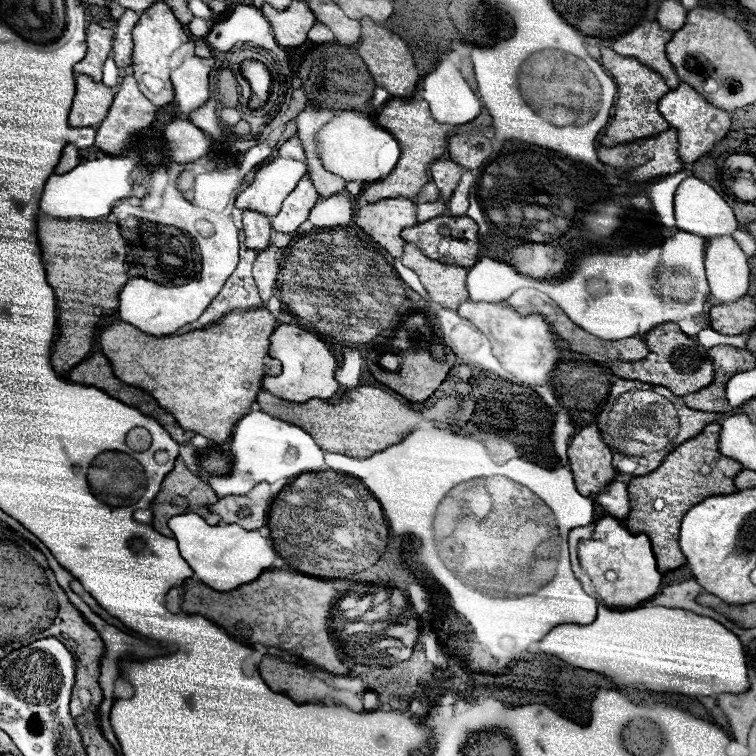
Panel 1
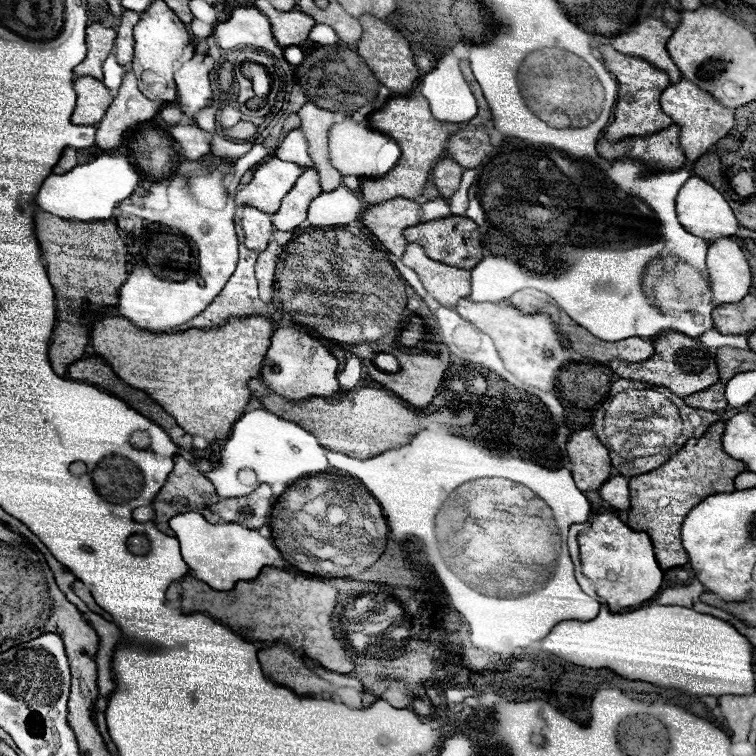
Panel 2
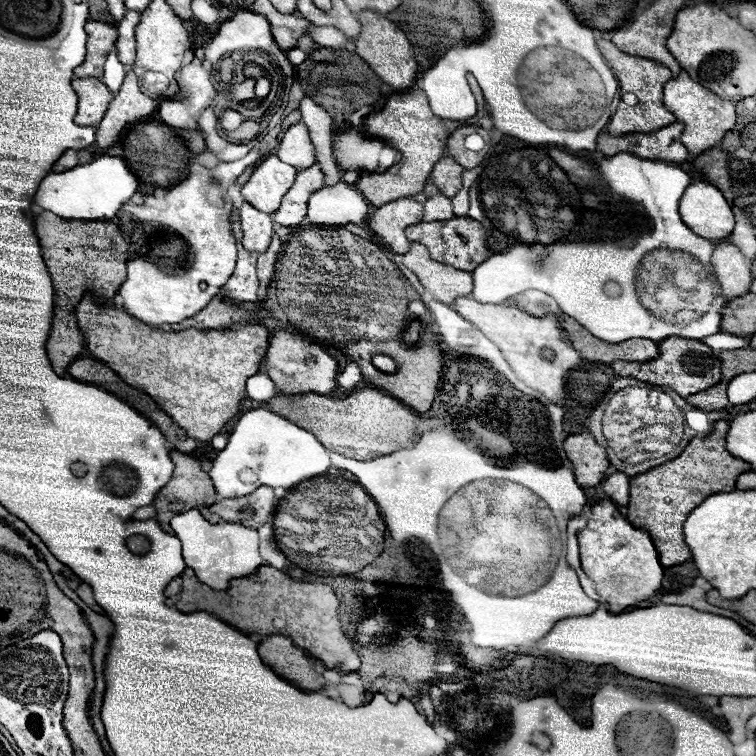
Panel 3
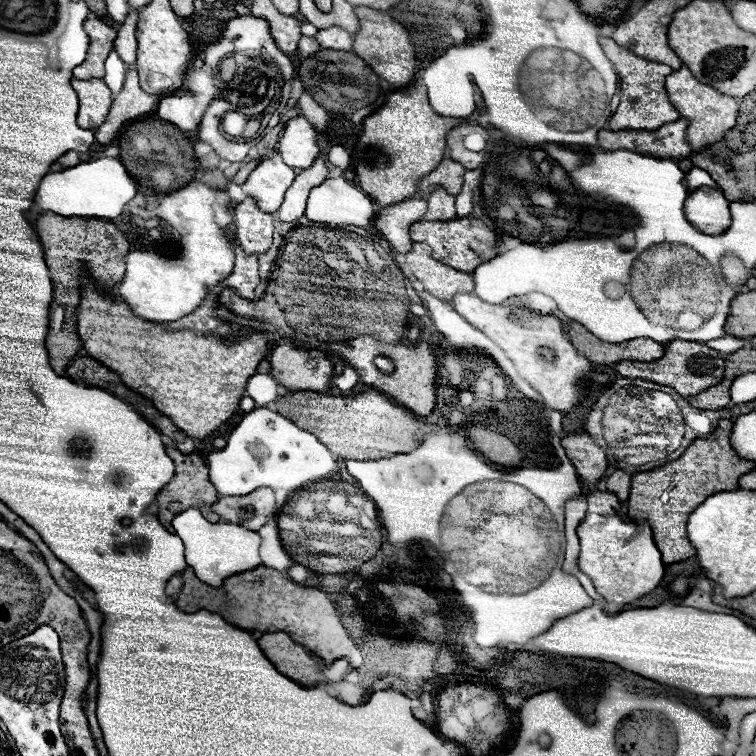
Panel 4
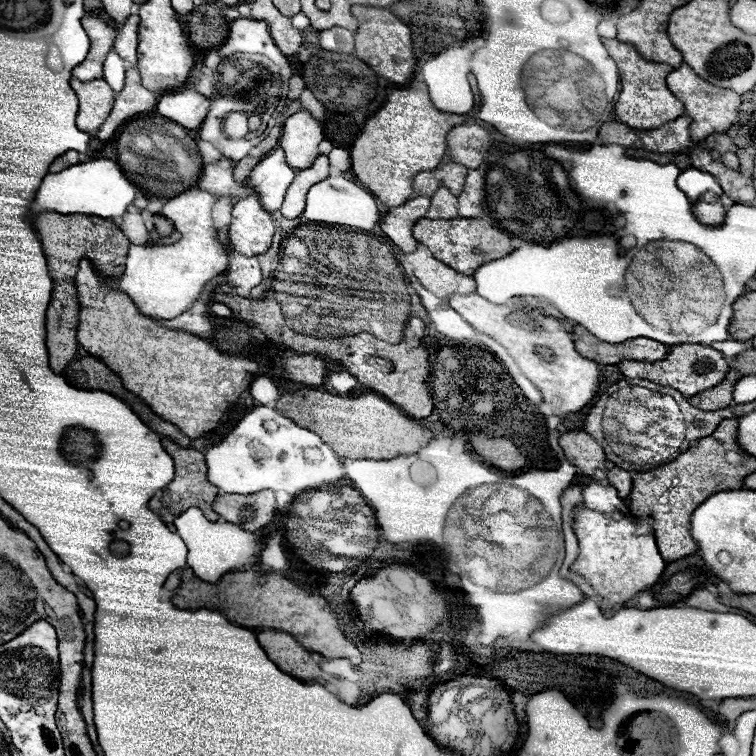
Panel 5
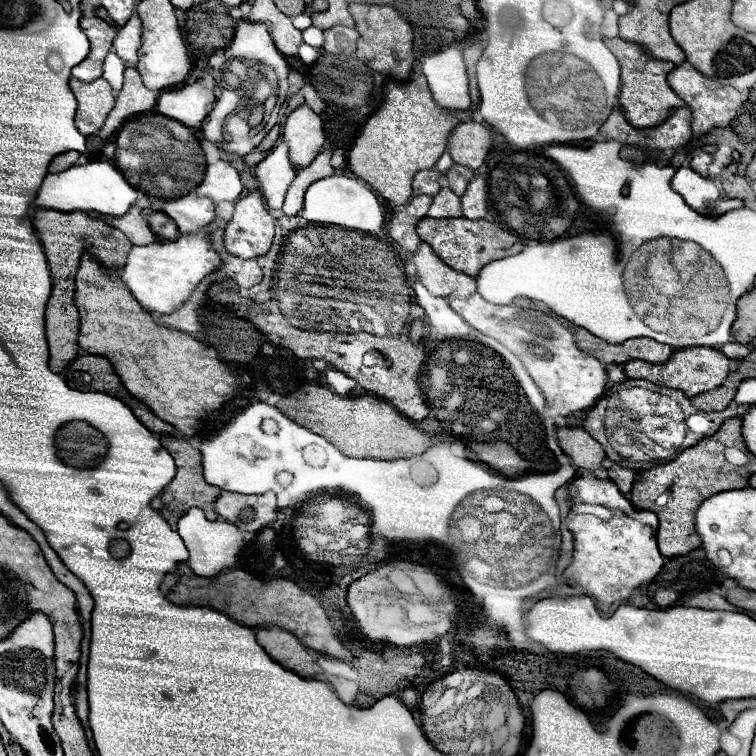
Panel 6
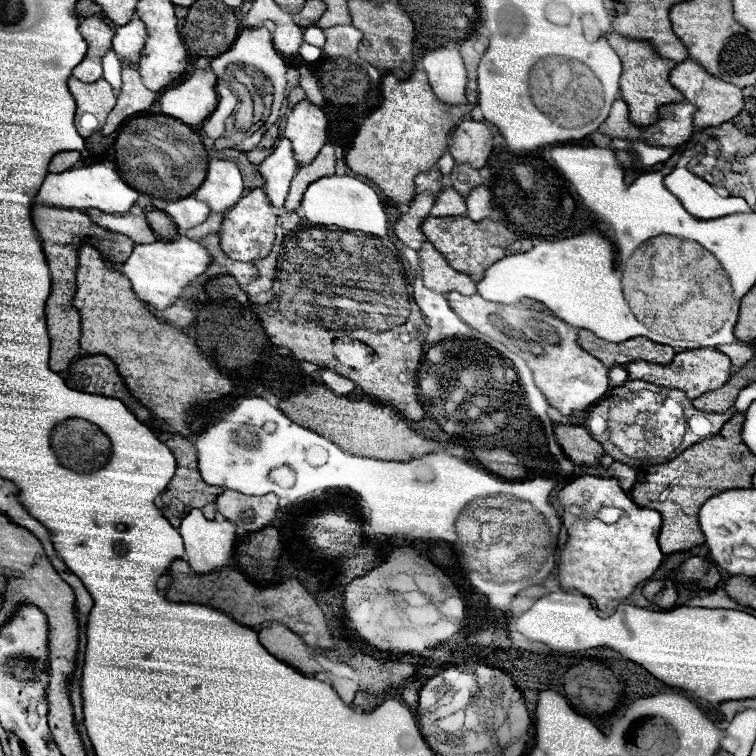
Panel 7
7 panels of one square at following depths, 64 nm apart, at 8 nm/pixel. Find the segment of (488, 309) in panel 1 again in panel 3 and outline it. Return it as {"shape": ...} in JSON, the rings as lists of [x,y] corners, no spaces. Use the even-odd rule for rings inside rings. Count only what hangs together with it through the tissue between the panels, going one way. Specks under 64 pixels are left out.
{"shape":[[[460,296],[454,302],[454,310],[482,330],[504,354],[516,376],[530,388],[542,392],[550,402],[566,406],[568,396],[568,374],[584,364],[580,354],[564,338],[560,322],[554,314],[542,318],[532,316],[518,306],[508,304],[482,304],[472,296]]]}

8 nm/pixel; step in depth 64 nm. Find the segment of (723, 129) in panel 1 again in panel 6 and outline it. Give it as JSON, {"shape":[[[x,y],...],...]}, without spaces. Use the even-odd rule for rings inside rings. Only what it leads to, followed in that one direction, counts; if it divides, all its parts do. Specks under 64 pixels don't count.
{"shape":[[[684,62],[680,66],[676,66],[670,74],[668,74],[668,84],[672,86],[672,90],[676,90],[676,94],[680,94],[680,98],[690,106],[692,110],[692,132],[694,136],[706,134],[712,128],[724,128],[728,126],[740,112],[742,108],[742,94],[732,88],[732,86],[724,86],[720,82],[714,82],[712,78],[700,74],[690,62]]]}

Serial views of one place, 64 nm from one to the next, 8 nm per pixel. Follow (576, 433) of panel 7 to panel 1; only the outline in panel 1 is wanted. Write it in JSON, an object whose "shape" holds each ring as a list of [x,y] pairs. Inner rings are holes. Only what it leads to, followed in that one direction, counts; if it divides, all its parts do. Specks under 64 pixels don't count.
{"shape":[[[586,426],[572,436],[568,446],[568,460],[580,494],[598,494],[614,480],[612,452],[602,442],[598,426]]]}

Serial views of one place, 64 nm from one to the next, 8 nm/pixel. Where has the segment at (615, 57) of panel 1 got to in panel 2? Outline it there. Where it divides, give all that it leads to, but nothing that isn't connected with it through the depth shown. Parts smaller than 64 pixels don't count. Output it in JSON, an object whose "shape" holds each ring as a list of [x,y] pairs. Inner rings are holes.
{"shape":[[[598,44],[598,50],[608,66],[608,70],[616,76],[618,80],[618,94],[620,94],[620,100],[618,100],[618,106],[614,110],[614,120],[612,124],[606,128],[606,134],[604,138],[606,140],[622,140],[622,138],[628,138],[628,136],[648,136],[648,134],[654,134],[654,132],[660,132],[662,128],[668,128],[672,124],[672,118],[666,116],[660,108],[660,94],[662,90],[670,84],[668,80],[668,74],[658,70],[656,66],[648,64],[646,60],[642,58],[634,58],[634,56],[624,56],[620,52],[616,52],[610,44]],[[624,96],[632,96],[634,102],[626,102]]]}

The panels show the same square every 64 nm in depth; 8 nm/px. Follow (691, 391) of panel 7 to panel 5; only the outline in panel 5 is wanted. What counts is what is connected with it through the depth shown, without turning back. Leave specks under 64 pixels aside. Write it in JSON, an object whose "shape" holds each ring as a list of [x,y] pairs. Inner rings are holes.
{"shape":[[[676,344],[670,348],[668,356],[660,362],[624,360],[618,366],[626,378],[642,378],[660,386],[670,386],[680,390],[686,398],[690,398],[692,394],[700,394],[700,390],[708,390],[708,386],[720,384],[724,380],[724,374],[728,374],[728,362],[718,350],[710,346],[696,346],[696,344]]]}

